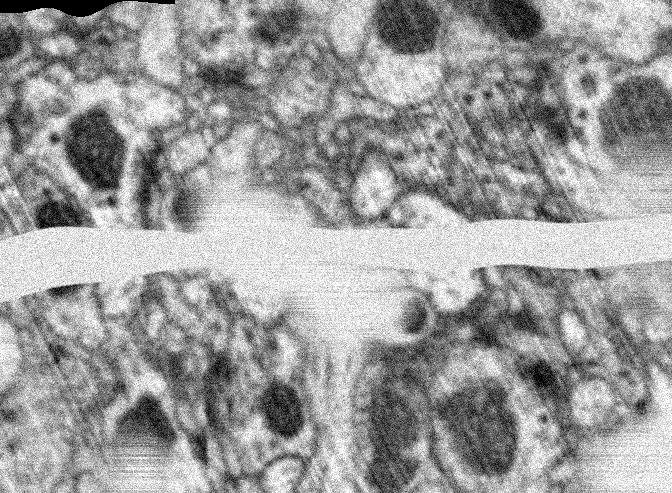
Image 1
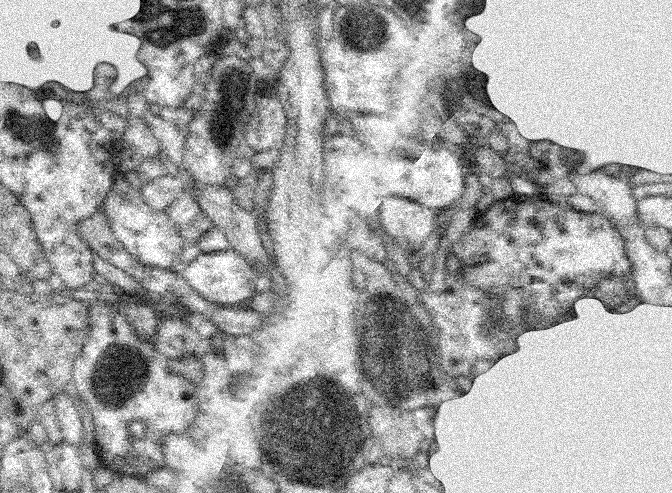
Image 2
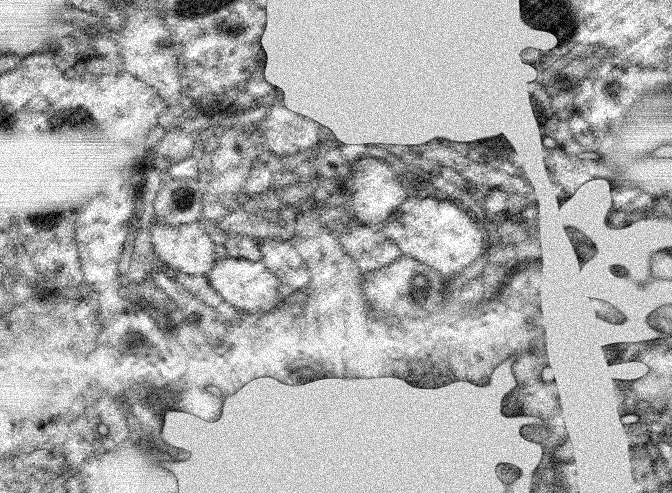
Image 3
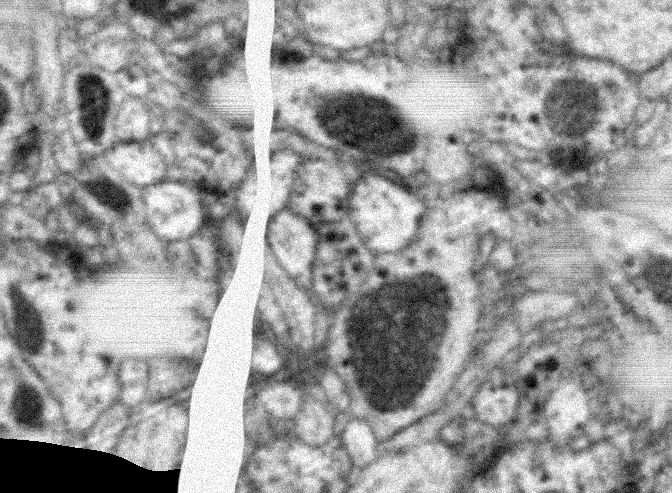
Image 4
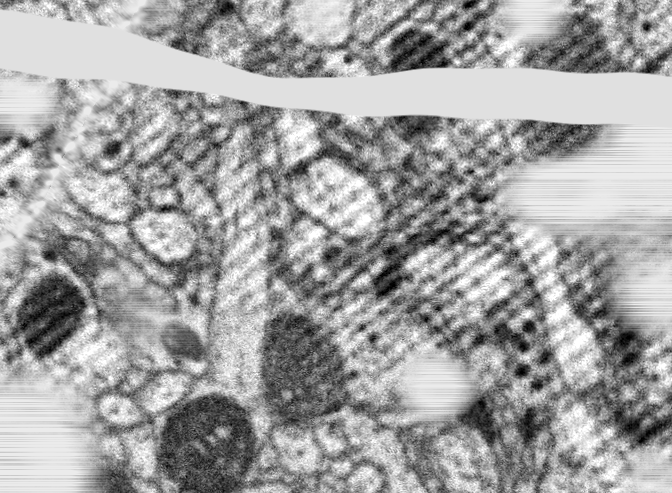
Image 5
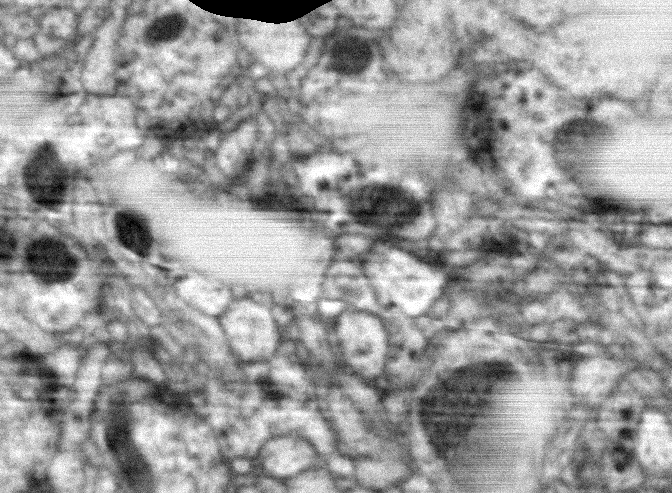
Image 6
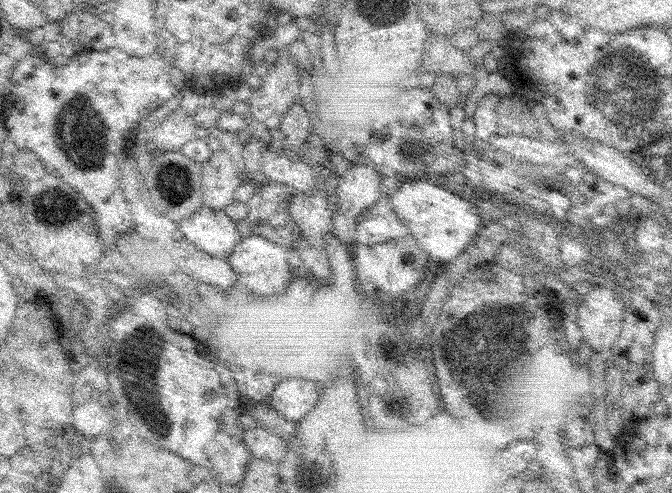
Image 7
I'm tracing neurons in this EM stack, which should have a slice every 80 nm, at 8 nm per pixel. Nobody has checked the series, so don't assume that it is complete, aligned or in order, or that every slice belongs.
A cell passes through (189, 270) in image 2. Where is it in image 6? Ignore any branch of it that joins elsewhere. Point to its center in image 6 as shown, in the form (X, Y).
(255, 332)

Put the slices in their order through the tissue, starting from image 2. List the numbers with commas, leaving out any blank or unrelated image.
2, 5, 3, 1, 7, 6, 4

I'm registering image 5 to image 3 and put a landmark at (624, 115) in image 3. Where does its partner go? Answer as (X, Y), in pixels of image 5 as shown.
(524, 47)

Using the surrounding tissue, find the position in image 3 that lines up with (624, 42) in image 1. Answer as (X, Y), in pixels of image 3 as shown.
(649, 50)

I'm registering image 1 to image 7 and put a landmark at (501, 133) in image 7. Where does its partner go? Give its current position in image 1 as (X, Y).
(513, 164)

